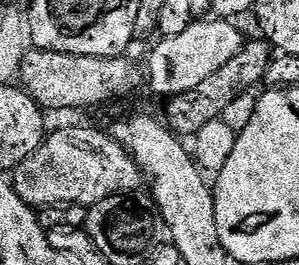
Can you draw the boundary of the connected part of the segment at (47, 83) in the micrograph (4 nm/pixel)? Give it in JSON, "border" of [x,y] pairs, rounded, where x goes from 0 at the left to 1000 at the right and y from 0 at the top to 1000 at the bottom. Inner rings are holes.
{"border":[[[94,185],[77,215],[64,302],[74,328],[147,419],[251,415],[318,400],[445,351],[485,287],[458,238],[428,215],[271,215],[184,200],[177,189]]]}

